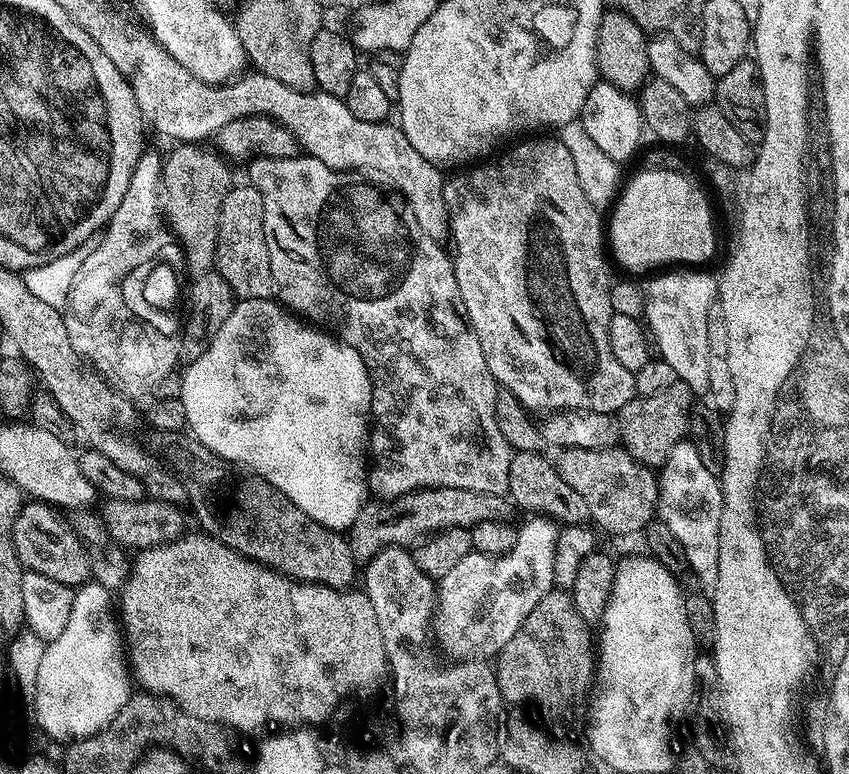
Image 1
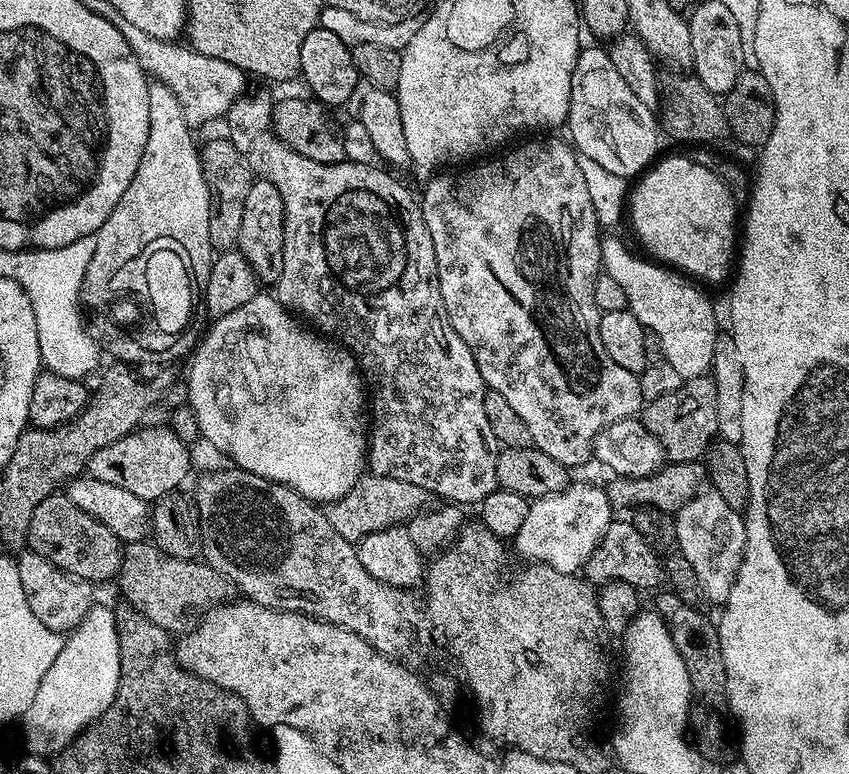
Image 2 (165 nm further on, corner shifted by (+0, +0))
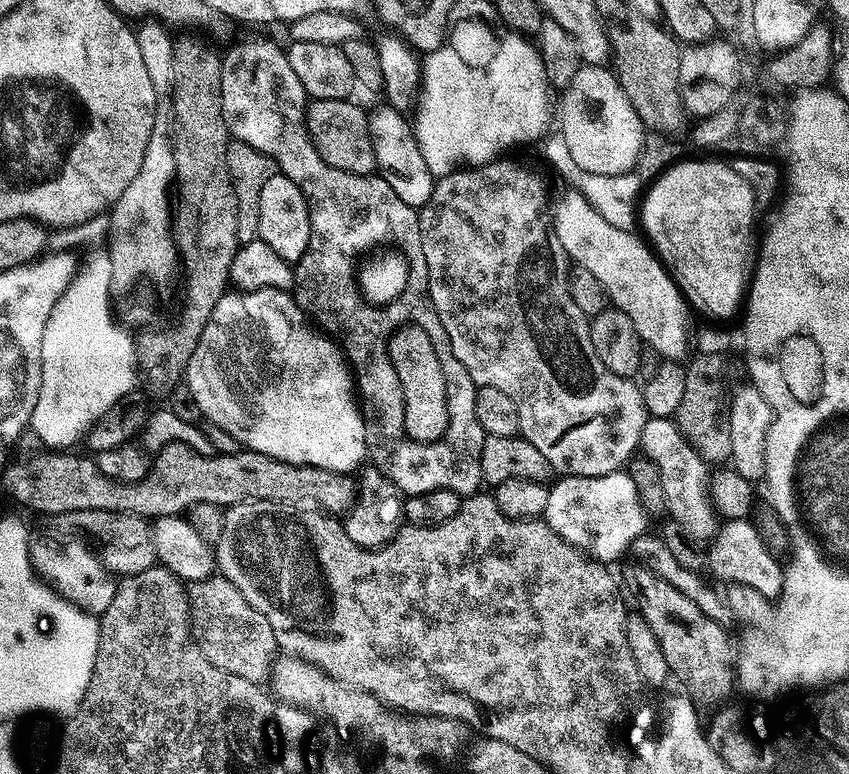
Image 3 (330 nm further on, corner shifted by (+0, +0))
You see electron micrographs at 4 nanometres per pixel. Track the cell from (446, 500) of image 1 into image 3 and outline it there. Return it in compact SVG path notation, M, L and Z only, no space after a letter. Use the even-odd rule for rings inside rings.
M175 440L152 457L150 470L142 478L134 482L115 480L110 474L102 474L95 459L89 456L75 456L72 450L40 450L37 456L29 460L9 463L3 469L4 488L20 504L33 508L36 512L48 512L56 515L70 510L114 510L115 512L129 512L135 516L155 518L157 516L178 516L187 513L190 506L198 502L210 502L227 506L241 504L244 500L270 500L274 504L283 505L284 500L313 500L317 509L328 514L347 514L356 502L358 484L347 472L331 472L325 468L315 468L305 464L287 464L281 460L270 458L266 454L241 450L229 456L207 456L198 454L182 441Z

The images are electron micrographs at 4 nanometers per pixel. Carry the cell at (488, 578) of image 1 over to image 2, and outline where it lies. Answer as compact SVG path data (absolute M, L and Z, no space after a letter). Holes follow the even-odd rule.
M569 483L563 492L553 496L542 496L533 499L528 505L526 522L522 522L522 530L514 538L514 545L525 556L525 561L537 564L548 564L559 572L579 573L588 563L600 541L608 533L608 527L614 519L614 507L608 500L608 493L596 484Z

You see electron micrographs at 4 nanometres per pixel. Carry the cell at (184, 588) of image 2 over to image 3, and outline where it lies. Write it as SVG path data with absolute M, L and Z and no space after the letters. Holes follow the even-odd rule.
M219 574L195 581L186 593L190 631L202 654L206 654L206 658L210 658L214 666L230 674L238 674L238 678L267 681L278 654L278 645L277 629L272 627L266 614L254 610L254 606L250 606L246 598L242 598L238 589Z

